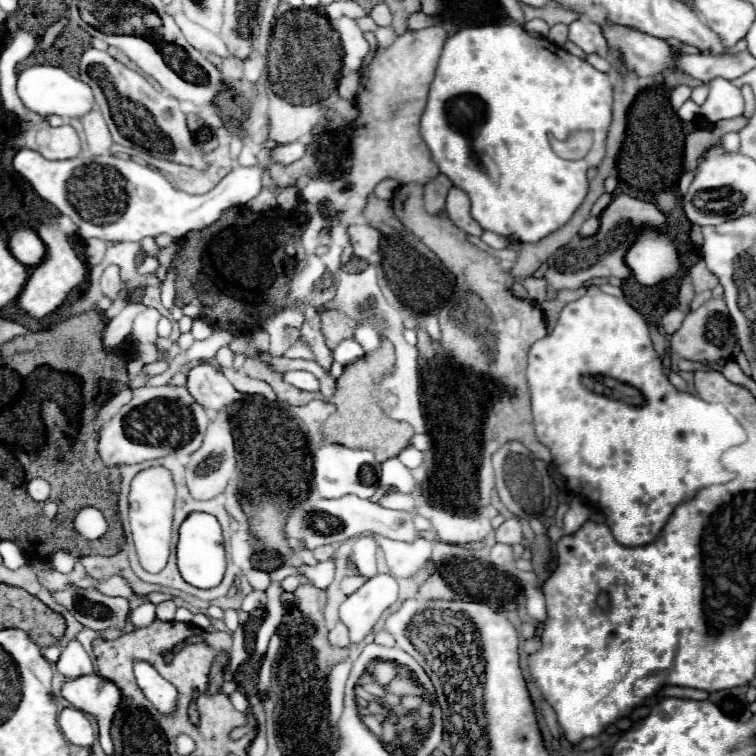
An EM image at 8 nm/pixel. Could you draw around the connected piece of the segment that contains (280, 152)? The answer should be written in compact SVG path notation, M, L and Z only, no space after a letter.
M288 143L288 145L278 145L272 149L272 163L292 163L304 155L304 145L302 143Z

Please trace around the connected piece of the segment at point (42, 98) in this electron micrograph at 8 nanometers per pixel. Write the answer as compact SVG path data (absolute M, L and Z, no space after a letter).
M34 65L24 69L18 75L18 95L22 99L22 103L26 105L26 109L42 115L42 117L50 117L50 115L60 115L60 117L82 117L88 111L94 109L94 95L90 91L90 87L86 87L86 83L82 83L80 79L72 77L66 69L62 67L52 67L52 65Z

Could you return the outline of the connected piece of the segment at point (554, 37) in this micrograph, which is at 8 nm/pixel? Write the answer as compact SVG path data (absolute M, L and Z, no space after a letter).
M554 25L554 27L550 27L548 39L552 43L558 43L558 47L564 47L564 43L568 39L568 25Z

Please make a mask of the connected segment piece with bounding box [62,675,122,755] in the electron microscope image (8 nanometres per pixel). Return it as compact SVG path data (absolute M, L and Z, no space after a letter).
M86 675L74 681L66 681L62 687L62 697L74 705L76 709L92 715L98 721L100 729L100 745L106 755L114 753L110 725L114 715L118 713L122 691L108 679L100 675Z

